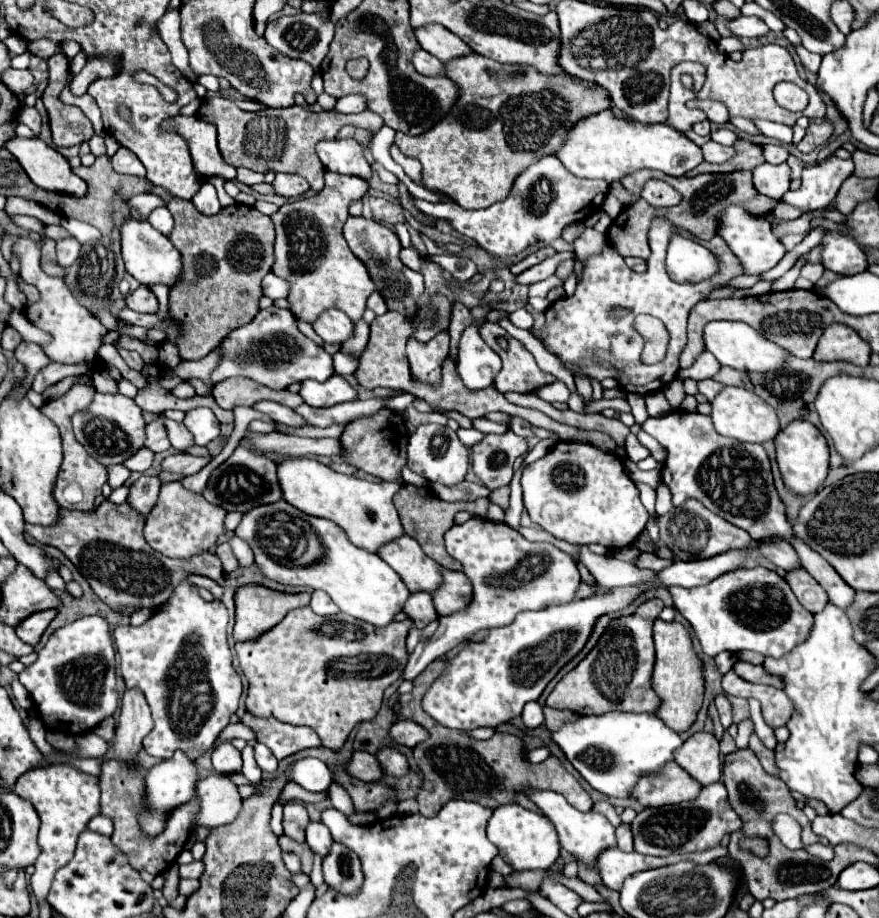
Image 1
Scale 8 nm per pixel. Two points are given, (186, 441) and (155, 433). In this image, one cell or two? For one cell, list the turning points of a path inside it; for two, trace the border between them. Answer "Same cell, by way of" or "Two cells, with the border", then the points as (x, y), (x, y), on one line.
Two cells, with the border (159, 417), (161, 419), (161, 422), (164, 424), (164, 427), (166, 428), (166, 433), (168, 434), (168, 439), (171, 443), (172, 451)

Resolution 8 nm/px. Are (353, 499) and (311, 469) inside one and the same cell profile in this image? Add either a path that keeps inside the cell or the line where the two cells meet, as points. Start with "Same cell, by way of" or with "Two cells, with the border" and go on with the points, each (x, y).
Same cell, by way of (332, 490)

